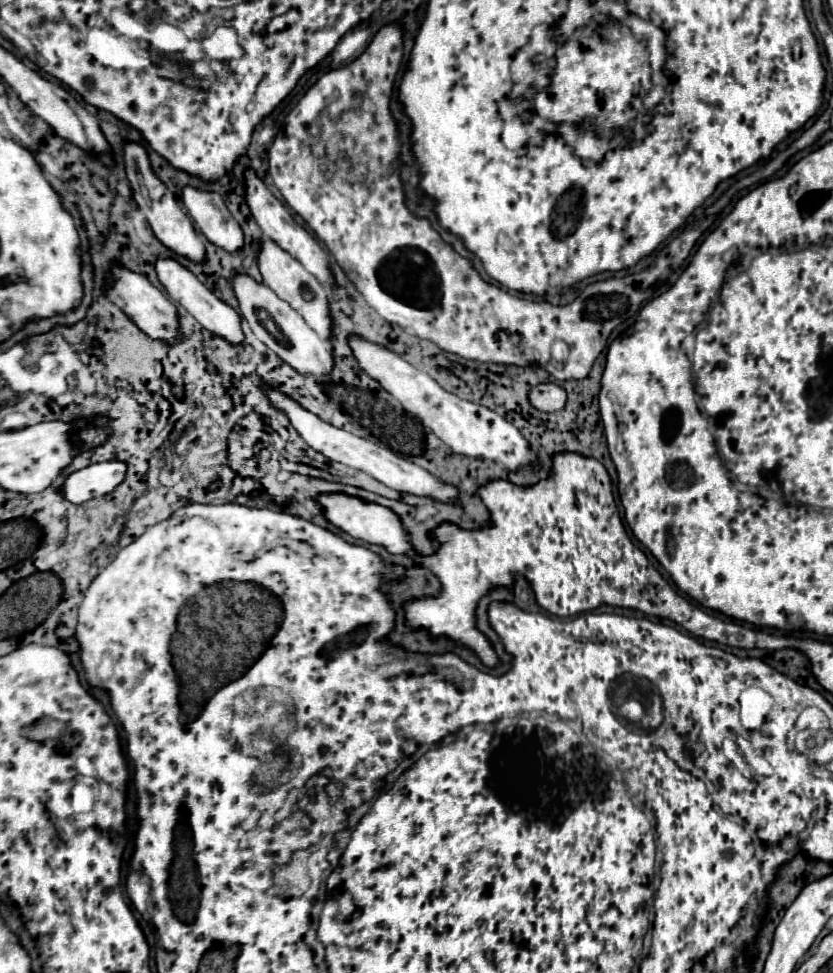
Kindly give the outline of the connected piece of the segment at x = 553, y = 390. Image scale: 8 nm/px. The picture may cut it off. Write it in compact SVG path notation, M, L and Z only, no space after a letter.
M543 383L531 389L529 401L541 411L561 411L567 403L567 391L557 383Z

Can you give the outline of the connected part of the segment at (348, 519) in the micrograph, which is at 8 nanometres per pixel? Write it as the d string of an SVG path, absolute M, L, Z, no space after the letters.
M343 493L321 495L319 497L319 503L323 507L325 519L329 519L335 527L339 527L341 531L349 533L351 537L361 539L361 541L367 541L367 543L373 543L373 545L383 545L383 547L387 547L389 553L405 553L405 555L413 557L409 539L407 539L407 535L405 535L405 531L401 527L399 517L393 511L389 511L389 509L385 509L381 505L365 503L365 501L355 499L355 497L347 497Z

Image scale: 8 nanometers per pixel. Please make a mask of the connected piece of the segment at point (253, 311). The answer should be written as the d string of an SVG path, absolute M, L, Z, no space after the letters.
M235 275L233 289L239 299L243 319L249 323L255 337L261 343L265 343L271 351L275 351L279 359L287 361L287 365L291 365L303 377L307 375L323 377L323 373L331 373L331 365L335 365L335 359L329 341L319 339L317 333L307 327L303 317L295 309L291 309L289 303L279 299L267 285L257 283L249 275Z

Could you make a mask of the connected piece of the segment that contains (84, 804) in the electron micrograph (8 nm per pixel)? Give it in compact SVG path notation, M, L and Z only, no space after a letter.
M76 784L71 791L71 806L77 813L89 812L92 809L94 796L91 788L79 788Z

